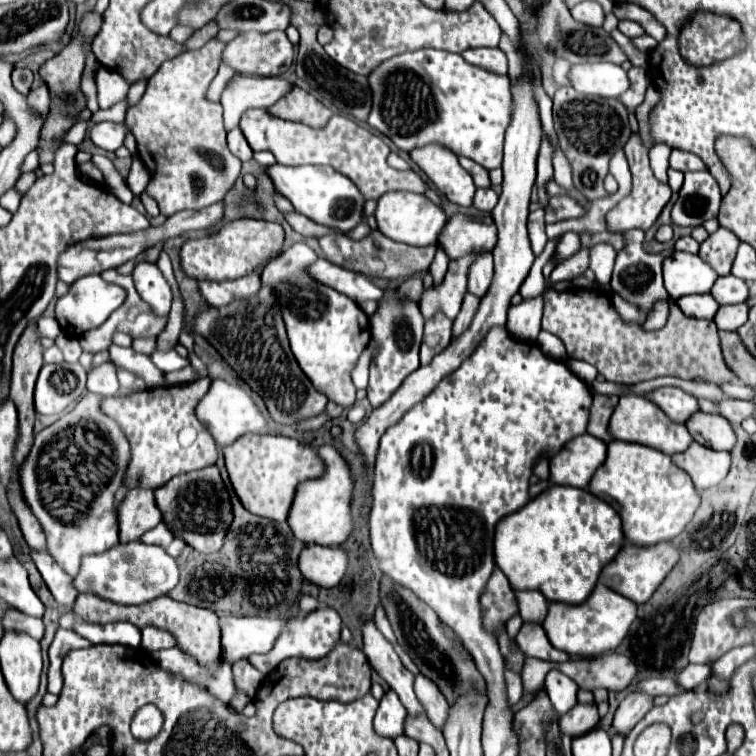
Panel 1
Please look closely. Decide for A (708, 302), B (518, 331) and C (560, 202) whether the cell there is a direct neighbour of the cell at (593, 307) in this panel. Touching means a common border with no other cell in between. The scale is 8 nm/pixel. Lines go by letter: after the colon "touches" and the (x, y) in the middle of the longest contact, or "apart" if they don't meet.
A: touches (691, 316)
B: touches (543, 311)
C: apart

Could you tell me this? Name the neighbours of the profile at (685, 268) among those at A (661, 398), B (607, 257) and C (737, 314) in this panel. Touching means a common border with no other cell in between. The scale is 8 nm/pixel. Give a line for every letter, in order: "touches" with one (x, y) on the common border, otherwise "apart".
A: apart
B: apart
C: apart

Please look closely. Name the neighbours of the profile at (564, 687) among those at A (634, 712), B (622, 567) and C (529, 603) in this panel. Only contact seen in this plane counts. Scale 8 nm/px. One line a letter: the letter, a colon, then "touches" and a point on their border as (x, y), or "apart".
A: apart
B: apart
C: apart

